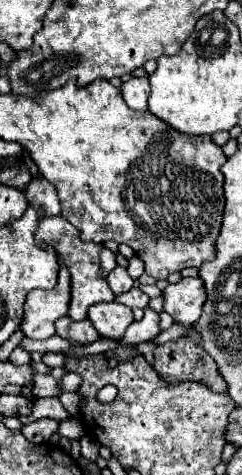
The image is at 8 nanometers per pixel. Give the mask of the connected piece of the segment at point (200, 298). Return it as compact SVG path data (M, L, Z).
M195 276L181 278L177 284L169 284L163 290L163 296L165 312L169 312L179 324L195 324L201 318L207 300L207 290L201 276Z

